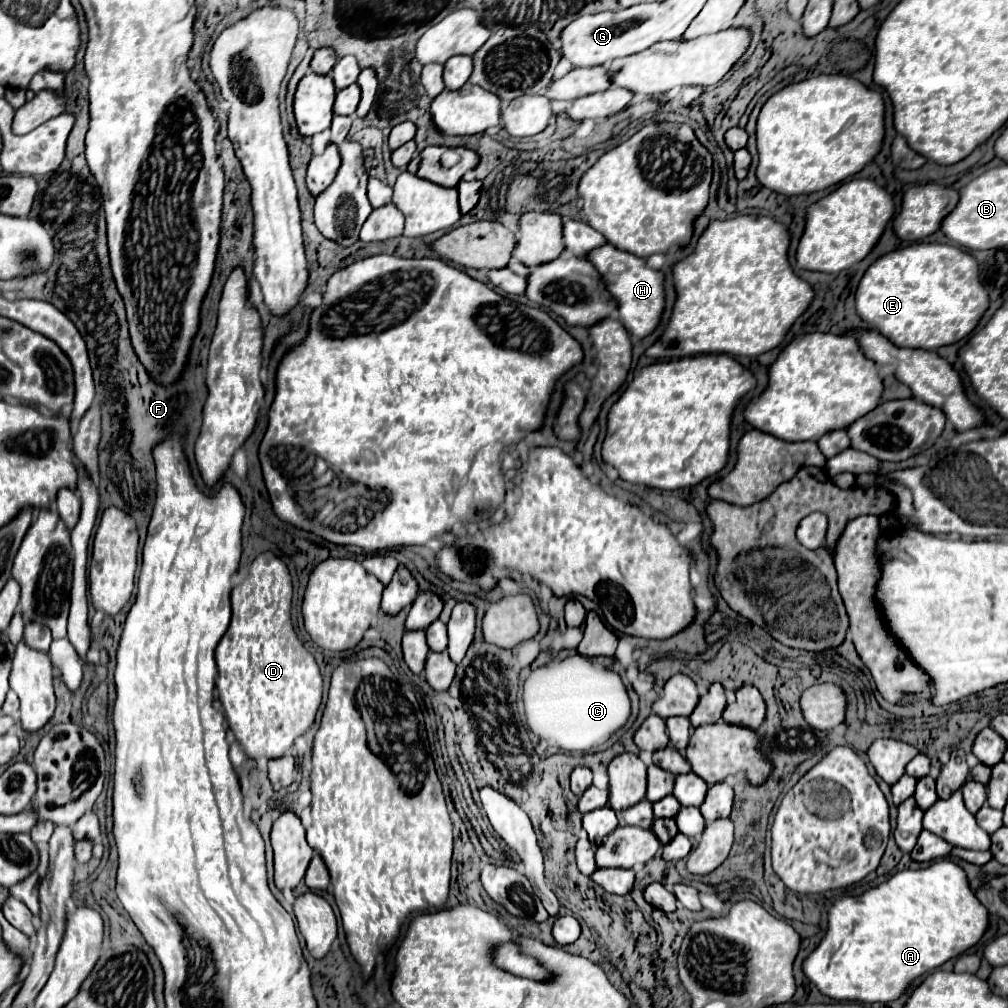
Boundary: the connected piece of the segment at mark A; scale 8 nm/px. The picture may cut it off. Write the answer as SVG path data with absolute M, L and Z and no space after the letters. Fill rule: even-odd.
M941 859L925 869L905 869L861 897L841 897L829 909L829 931L819 947L805 959L805 975L837 1001L889 1003L911 989L911 983L943 963L975 947L989 927L989 911L969 887L967 873L955 861Z

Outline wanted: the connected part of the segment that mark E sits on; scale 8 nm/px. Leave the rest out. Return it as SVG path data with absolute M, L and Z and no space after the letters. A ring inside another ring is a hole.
M913 243L879 257L863 275L857 293L859 317L897 347L939 349L965 339L989 307L989 295L979 283L977 261L953 247L941 243Z

